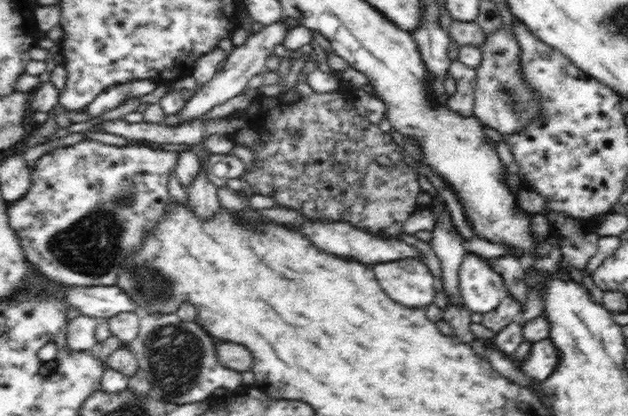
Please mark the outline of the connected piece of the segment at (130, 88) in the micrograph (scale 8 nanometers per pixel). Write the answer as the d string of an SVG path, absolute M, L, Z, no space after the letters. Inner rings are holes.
M134 80L123 84L114 84L98 95L85 107L86 115L90 117L100 117L106 111L110 111L118 105L124 103L126 99L146 95L156 89L157 85L150 80Z

